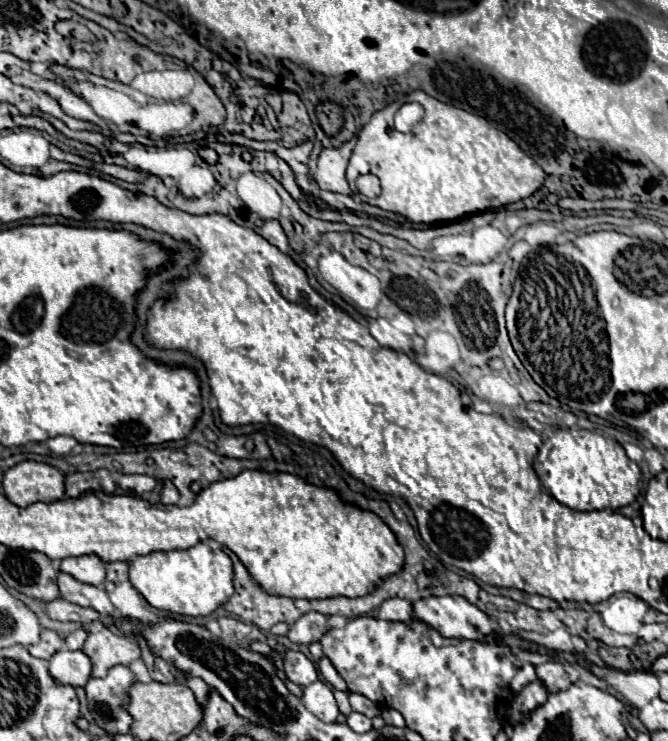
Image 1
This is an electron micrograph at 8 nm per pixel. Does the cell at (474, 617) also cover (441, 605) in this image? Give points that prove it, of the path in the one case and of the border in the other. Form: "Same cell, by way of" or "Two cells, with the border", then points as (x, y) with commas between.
Same cell, by way of (462, 610)

